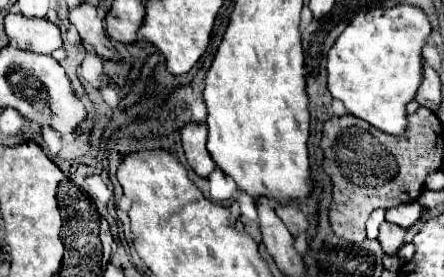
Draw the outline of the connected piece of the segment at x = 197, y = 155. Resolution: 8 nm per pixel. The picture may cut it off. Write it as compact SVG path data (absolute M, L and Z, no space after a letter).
M195 120L187 122L181 128L181 140L183 140L183 150L185 150L189 166L197 174L207 176L215 168L215 162L213 162L211 154L207 154L207 148L205 148L207 124L205 122L195 122Z

